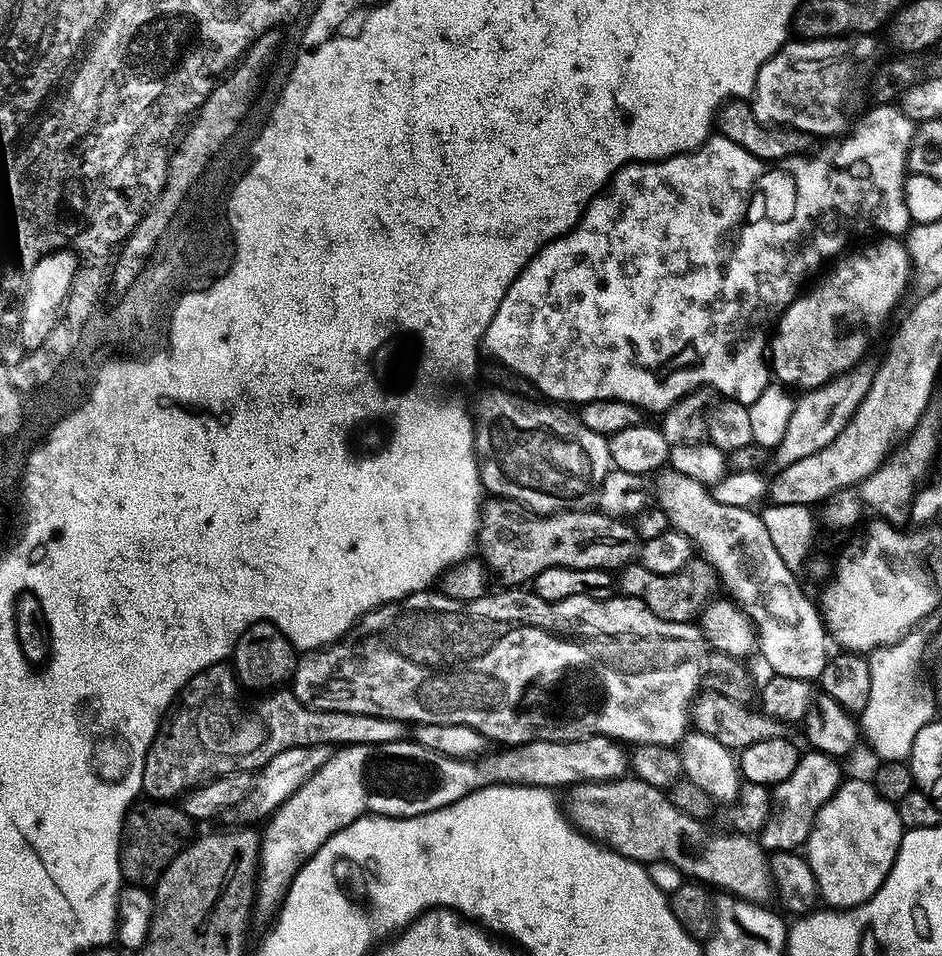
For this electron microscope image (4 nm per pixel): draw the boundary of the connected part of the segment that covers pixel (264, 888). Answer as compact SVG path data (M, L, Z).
M591 736L570 742L535 740L529 744L505 747L497 756L484 754L479 758L459 760L440 756L434 750L408 738L389 744L349 744L337 747L326 764L313 776L306 778L306 782L302 782L302 786L298 786L298 790L294 790L294 794L290 794L290 798L286 798L286 802L282 802L282 806L278 806L263 825L256 877L255 915L271 917L284 903L284 895L288 893L292 879L300 872L301 866L328 839L338 834L338 830L350 826L364 816L421 816L430 810L438 810L442 806L458 802L458 798L465 796L467 792L489 788L492 784L521 784L531 788L564 790L574 784L618 780L630 768L629 753L620 748L623 747L608 736Z

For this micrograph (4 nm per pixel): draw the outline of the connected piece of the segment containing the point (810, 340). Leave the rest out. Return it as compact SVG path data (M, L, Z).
M880 238L877 244L870 245L865 252L847 256L839 261L841 264L821 284L813 283L807 291L797 295L796 300L777 320L770 340L770 368L779 383L793 389L796 387L800 388L798 390L809 390L821 387L849 371L869 355L868 347L871 346L872 339L879 334L880 327L895 310L900 295L910 288L912 265L909 263L905 245L899 239Z

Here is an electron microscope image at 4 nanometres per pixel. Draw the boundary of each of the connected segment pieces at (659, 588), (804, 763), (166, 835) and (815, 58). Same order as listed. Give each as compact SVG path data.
M693 558L674 574L654 574L639 562L625 564L618 572L618 592L622 596L633 596L642 600L658 618L666 622L686 624L695 621L704 607L718 592L716 572L706 561Z
M808 750L801 755L794 774L786 782L771 789L772 809L766 818L764 828L758 834L761 848L765 853L794 852L803 849L808 843L808 835L814 826L818 810L836 793L842 783L837 757L827 756L825 752Z
M144 798L133 804L124 815L124 831L120 833L121 877L128 884L155 886L166 866L193 839L192 828L192 819L175 803Z
M803 38L793 39L784 45L783 48L772 55L758 70L756 79L756 89L753 90L750 97L750 103L754 114L760 112L758 118L760 124L768 124L773 120L785 121L788 128L797 128L799 132L807 132L813 138L819 136L828 136L824 138L839 138L853 127L854 121L861 115L862 110L853 112L844 112L844 98L840 88L838 78L834 80L834 74L842 74L840 68L836 68L836 58L840 54L840 46L836 46L834 40L806 40Z

